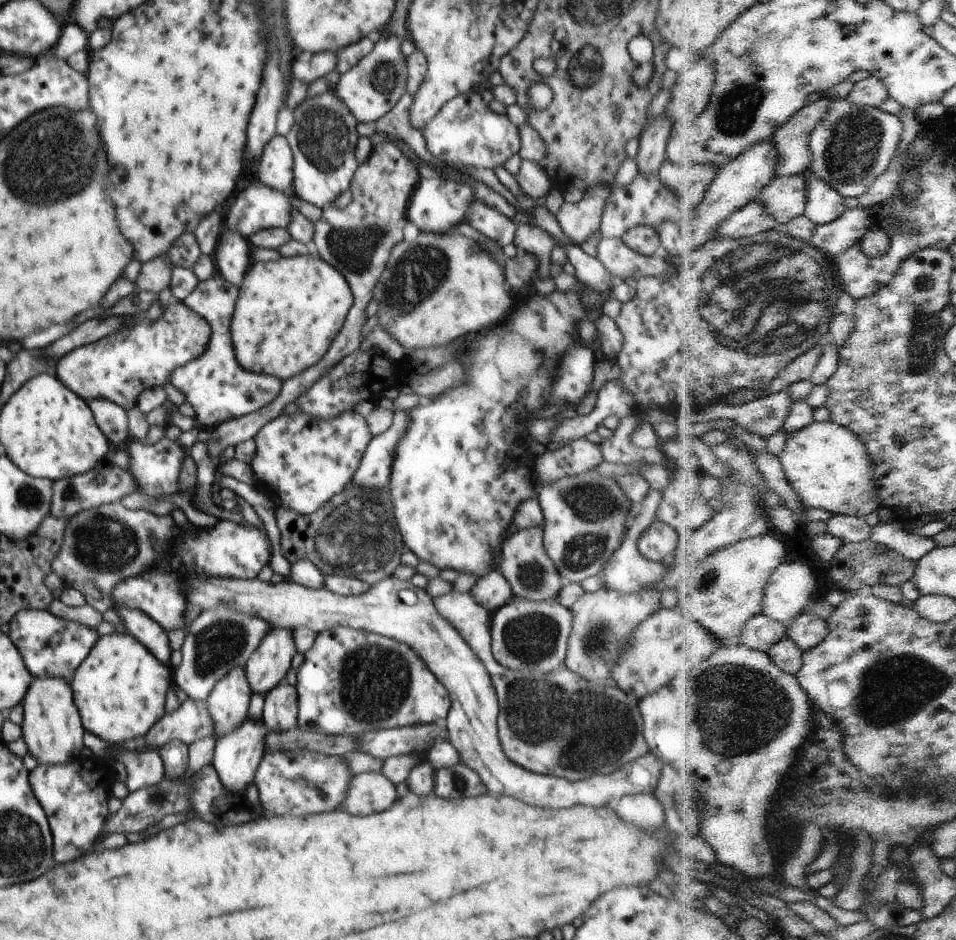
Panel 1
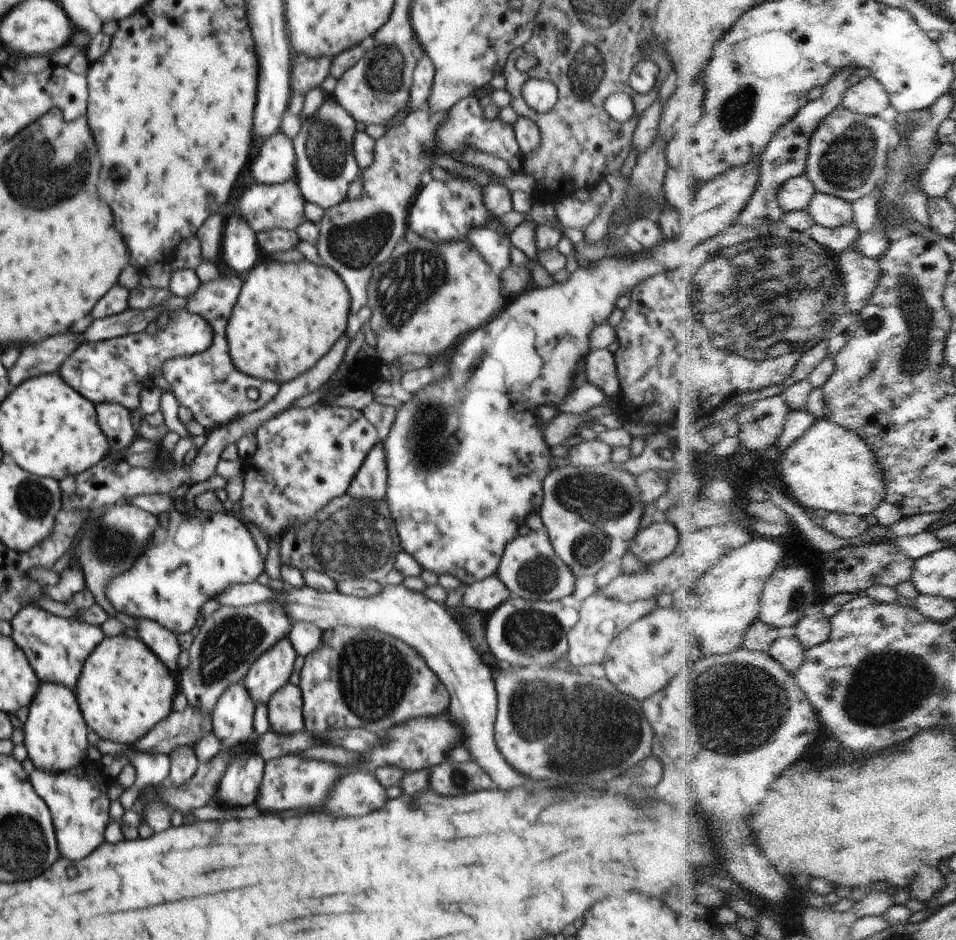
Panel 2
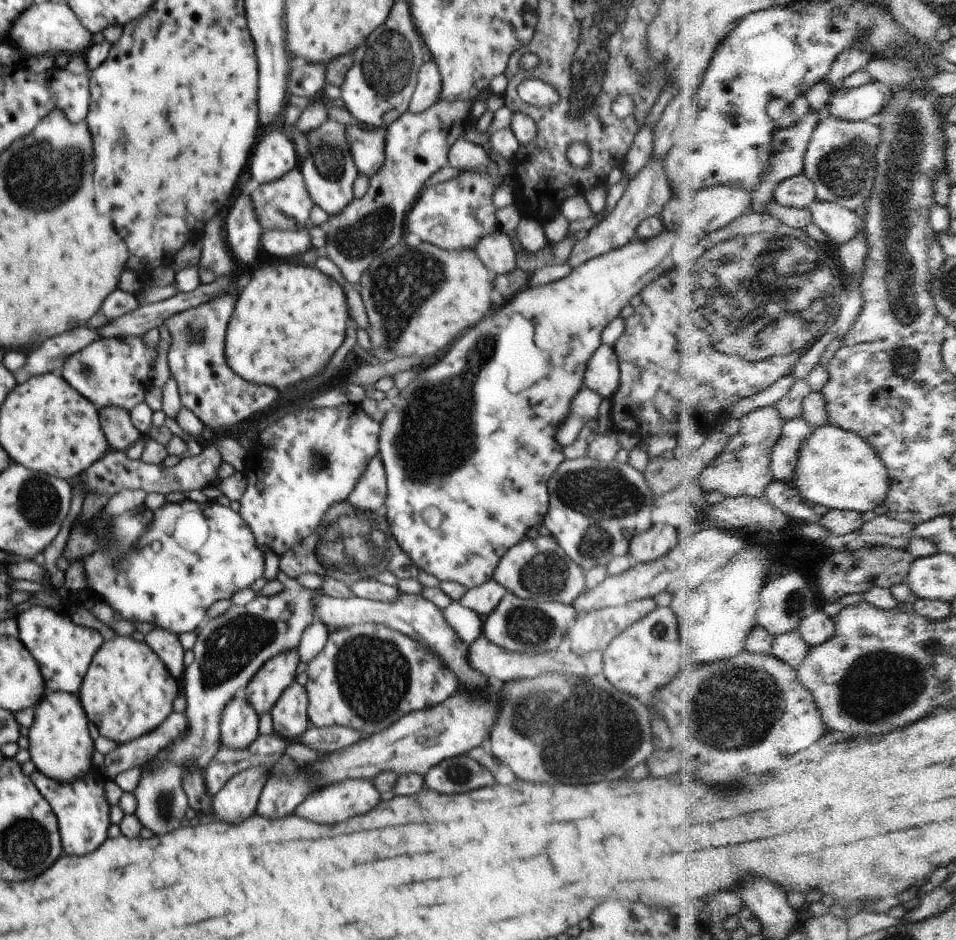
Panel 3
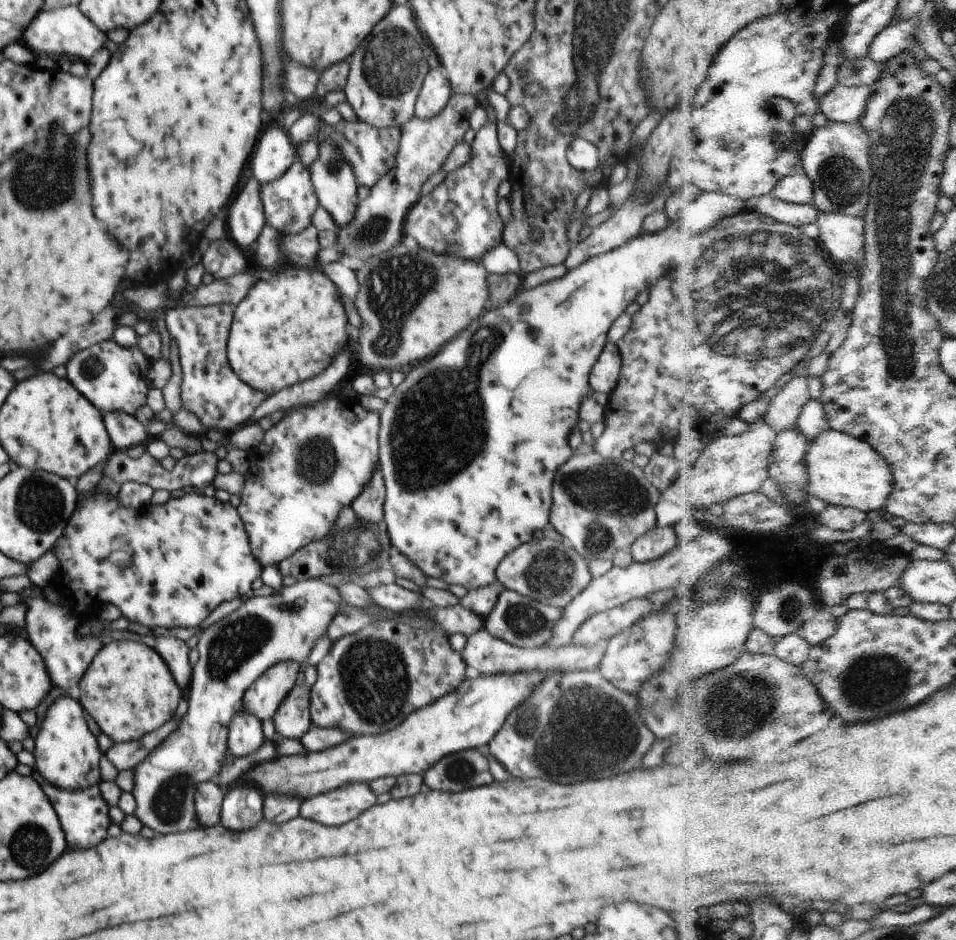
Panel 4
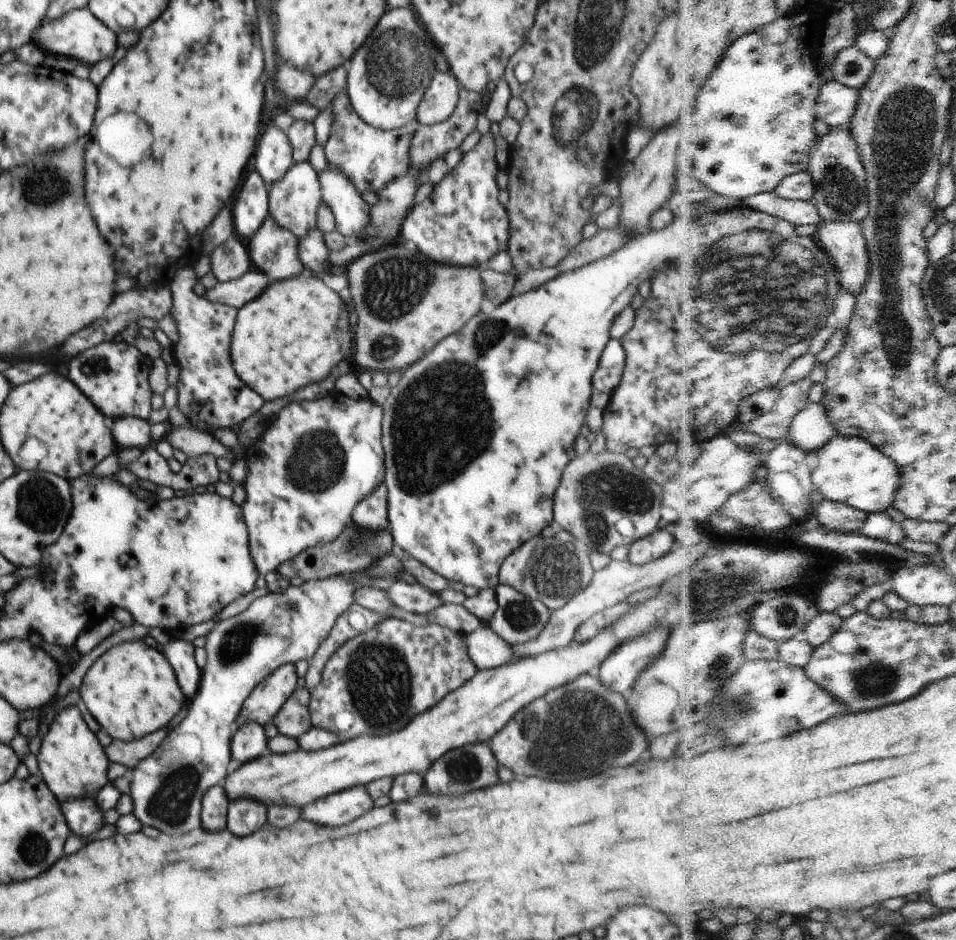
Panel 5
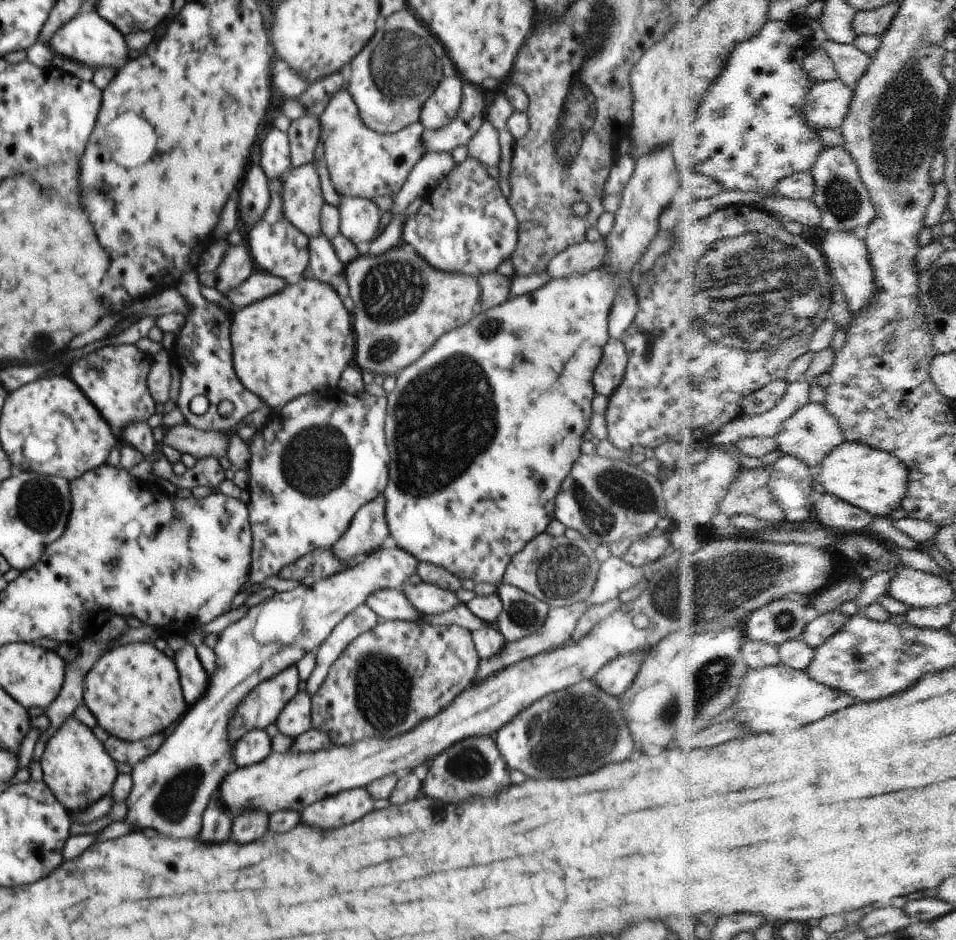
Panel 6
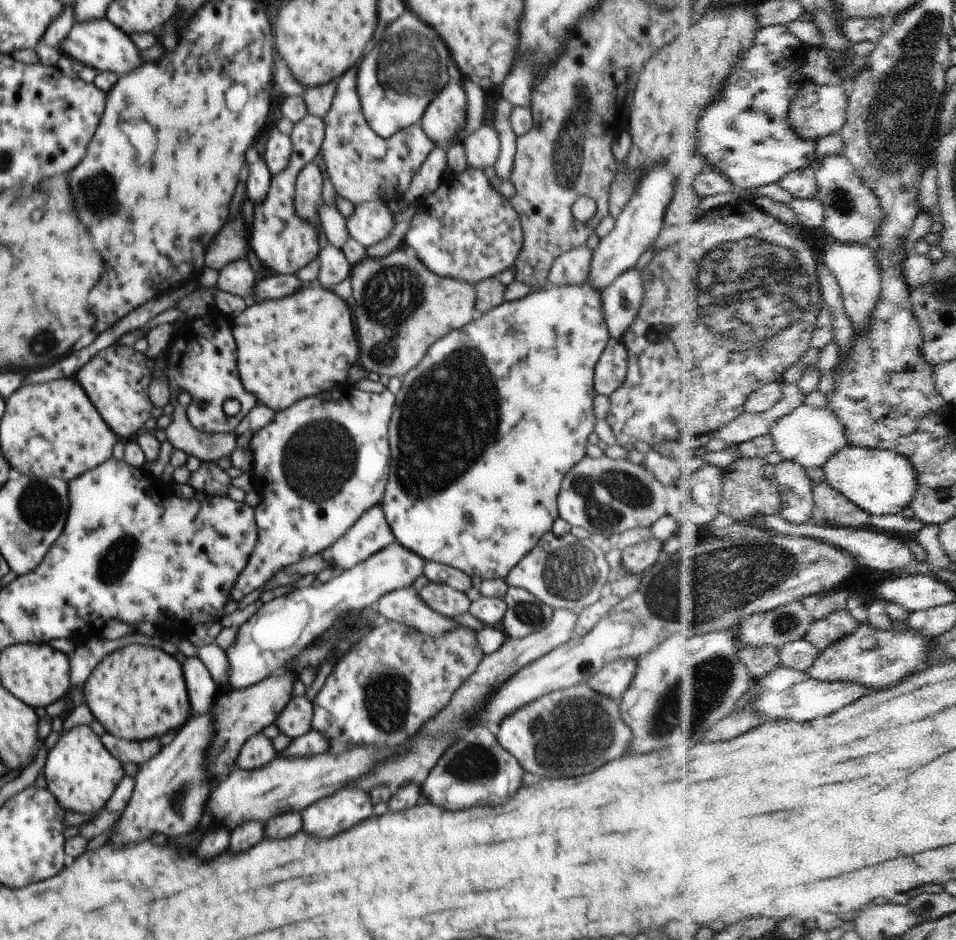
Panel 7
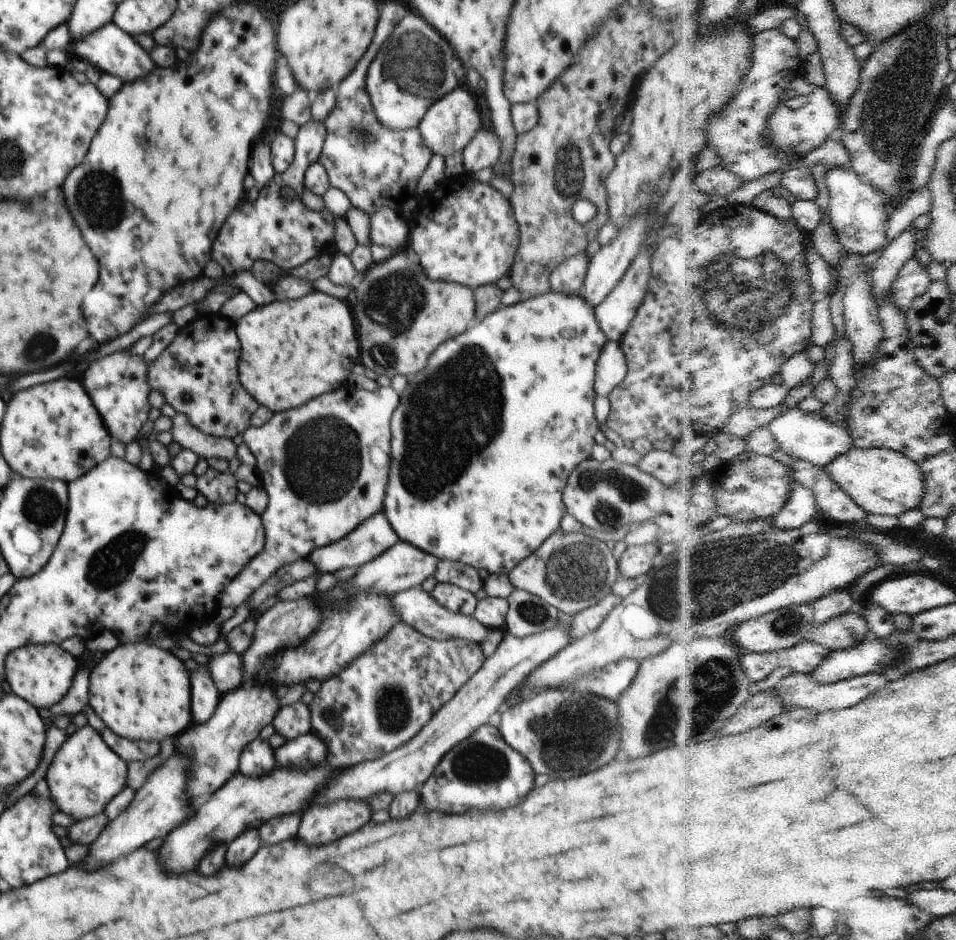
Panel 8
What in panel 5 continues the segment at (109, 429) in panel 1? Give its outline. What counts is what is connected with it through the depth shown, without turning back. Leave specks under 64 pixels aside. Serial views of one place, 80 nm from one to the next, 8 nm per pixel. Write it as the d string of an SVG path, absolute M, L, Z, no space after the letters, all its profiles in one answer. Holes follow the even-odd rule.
M120 417L109 421L115 442L122 448L139 448L141 450L154 444L150 436L150 424L138 417Z

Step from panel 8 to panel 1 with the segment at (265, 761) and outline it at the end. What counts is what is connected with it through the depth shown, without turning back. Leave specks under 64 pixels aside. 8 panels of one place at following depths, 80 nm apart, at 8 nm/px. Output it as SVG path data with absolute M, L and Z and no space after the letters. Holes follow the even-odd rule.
M234 669L216 683L206 700L216 736L234 732L250 718L248 705L252 695L244 669Z

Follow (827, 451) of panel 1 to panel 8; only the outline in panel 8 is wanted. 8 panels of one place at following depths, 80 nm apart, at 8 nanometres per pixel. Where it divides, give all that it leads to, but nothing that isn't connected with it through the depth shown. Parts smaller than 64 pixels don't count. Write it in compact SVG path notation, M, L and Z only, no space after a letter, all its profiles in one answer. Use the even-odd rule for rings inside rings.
M854 447L829 465L829 471L834 480L872 514L899 517L914 508L920 510L928 492L928 475L924 467L894 449Z

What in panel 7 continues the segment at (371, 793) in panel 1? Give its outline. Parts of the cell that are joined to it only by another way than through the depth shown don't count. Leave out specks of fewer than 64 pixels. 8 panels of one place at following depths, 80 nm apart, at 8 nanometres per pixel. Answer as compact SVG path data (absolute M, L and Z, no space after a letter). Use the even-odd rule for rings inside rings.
M346 787L332 798L322 798L316 806L308 806L302 812L302 830L316 838L332 838L372 814L370 798L358 789Z

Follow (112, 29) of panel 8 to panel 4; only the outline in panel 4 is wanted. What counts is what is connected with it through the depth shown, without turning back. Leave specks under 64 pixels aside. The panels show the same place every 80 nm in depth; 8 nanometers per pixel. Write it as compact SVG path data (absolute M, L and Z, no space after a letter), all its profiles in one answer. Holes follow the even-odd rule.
M72 5L59 9L42 8L24 31L22 43L36 55L61 55L67 59L86 62L95 52L105 47L108 39L103 30L95 27L95 24L76 5Z

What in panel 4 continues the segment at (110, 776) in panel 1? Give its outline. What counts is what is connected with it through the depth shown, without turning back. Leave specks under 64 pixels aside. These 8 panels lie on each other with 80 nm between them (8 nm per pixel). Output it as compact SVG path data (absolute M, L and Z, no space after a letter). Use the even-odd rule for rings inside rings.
M33 772L32 776L42 785L43 791L51 800L62 830L65 832L65 839L68 846L70 846L70 850L74 850L74 848L92 848L92 846L96 846L98 842L102 842L107 837L106 830L111 825L108 818L110 806L104 800L101 794L102 790L98 788L98 785L86 790L69 791L51 785L38 772Z

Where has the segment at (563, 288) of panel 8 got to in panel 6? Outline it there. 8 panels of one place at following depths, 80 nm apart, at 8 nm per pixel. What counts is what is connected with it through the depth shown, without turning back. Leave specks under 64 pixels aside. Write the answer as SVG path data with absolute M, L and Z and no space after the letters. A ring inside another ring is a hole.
M605 238L592 242L586 240L556 255L547 266L546 272L550 280L583 275L602 266L606 253Z

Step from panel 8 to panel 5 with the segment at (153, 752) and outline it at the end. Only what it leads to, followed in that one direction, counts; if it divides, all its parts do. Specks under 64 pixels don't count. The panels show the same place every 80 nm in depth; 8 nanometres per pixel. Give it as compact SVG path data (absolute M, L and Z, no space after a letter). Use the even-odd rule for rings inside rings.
M158 730L142 738L130 742L112 739L108 746L105 746L106 756L109 762L119 762L132 770L143 758L150 756L162 744L168 730Z

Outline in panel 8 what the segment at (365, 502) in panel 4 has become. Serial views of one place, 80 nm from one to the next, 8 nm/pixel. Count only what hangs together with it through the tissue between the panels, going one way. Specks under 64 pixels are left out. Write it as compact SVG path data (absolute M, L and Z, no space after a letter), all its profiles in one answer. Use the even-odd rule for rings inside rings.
M382 510L373 514L370 518L364 520L364 522L361 522L344 538L312 551L307 556L306 560L310 561L316 567L319 574L324 574L326 572L334 573L336 570L342 570L342 568L362 566L382 554L384 551L387 551L398 541L400 541L400 537L394 532L394 529L388 522L387 516Z

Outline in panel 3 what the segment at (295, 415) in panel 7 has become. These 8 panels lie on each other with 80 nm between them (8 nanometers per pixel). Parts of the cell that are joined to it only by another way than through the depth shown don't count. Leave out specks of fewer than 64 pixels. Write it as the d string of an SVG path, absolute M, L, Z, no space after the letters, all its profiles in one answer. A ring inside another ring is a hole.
M342 404L337 408L307 408L302 407L300 410L290 411L286 416L281 417L273 424L260 430L257 433L257 441L251 447L251 454L246 457L245 468L243 473L245 474L246 480L248 480L248 487L240 502L240 517L246 522L250 532L254 534L256 538L256 544L258 548L264 552L274 552L278 557L282 556L284 552L288 552L294 544L298 544L300 540L304 540L306 536L310 536L312 532L319 528L320 520L323 520L324 514L328 512L328 508L332 504L347 500L348 496L351 495L358 478L364 474L364 470L367 470L368 462L376 454L379 454L379 435L381 432L381 424L378 424L376 420L372 420L364 410L362 410L359 404Z

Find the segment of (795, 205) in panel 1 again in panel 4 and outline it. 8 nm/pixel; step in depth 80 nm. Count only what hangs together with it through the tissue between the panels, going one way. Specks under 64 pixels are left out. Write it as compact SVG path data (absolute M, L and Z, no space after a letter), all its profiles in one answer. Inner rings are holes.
M804 172L787 176L772 193L776 198L791 203L814 204L815 188L815 180Z

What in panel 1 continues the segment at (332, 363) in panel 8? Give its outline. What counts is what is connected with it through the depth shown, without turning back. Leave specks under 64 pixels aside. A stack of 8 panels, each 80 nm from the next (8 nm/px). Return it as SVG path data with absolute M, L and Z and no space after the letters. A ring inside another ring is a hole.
M318 254L282 258L278 262L253 262L239 288L230 325L238 364L244 370L275 376L282 382L291 379L315 365L329 351L347 319L352 303L353 294L344 276Z

